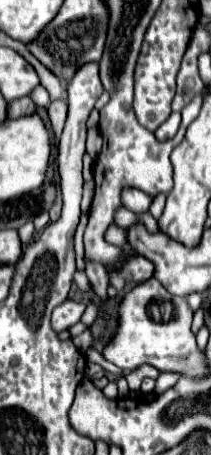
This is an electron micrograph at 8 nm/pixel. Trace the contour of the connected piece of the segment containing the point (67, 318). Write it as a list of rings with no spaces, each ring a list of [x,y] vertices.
[[[66,300],[62,302],[58,308],[54,308],[52,312],[52,330],[54,332],[60,332],[60,330],[66,330],[70,328],[72,324],[76,324],[84,312],[84,304],[80,302],[74,302],[74,300]]]

